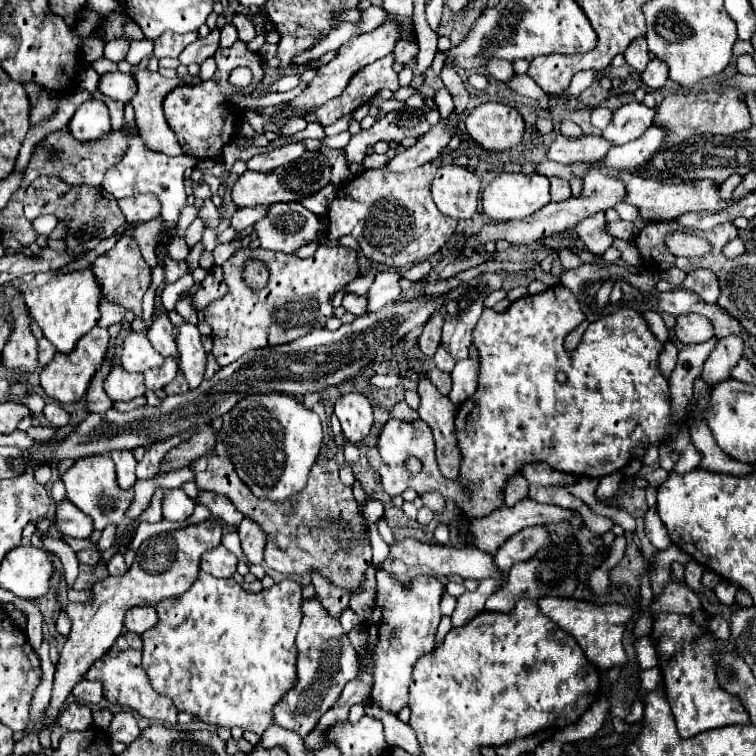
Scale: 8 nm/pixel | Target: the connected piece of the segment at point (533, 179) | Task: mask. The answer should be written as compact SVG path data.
M505 172L499 174L485 190L481 196L483 212L493 218L495 222L499 220L517 220L525 218L539 208L543 208L549 202L549 178L543 174L523 174L523 172Z

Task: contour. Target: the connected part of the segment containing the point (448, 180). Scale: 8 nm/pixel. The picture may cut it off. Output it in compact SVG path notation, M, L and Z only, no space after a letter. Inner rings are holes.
M445 164L433 180L435 206L451 218L471 218L479 204L479 178L465 166Z

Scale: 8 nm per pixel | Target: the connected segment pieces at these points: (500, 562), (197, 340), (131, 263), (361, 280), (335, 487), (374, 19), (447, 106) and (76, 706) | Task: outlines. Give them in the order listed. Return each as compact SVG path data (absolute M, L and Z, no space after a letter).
M533 526L533 528L525 528L521 532L517 532L515 536L511 536L495 554L495 562L497 568L503 572L503 576L507 576L509 568L517 562L525 562L529 560L539 548L549 546L549 536L545 526Z
M187 322L187 324L179 326L177 348L181 354L181 370L189 382L189 388L195 390L203 380L207 352L201 344L201 334L193 324Z
M129 234L119 236L117 244L111 250L107 250L105 254L97 256L97 260L93 262L91 268L93 268L95 276L97 276L97 282L103 288L103 298L109 300L109 302L113 302L113 304L123 306L127 312L133 312L135 318L141 320L143 318L141 300L143 300L143 294L151 286L151 268L143 260L139 244L135 242L135 238L129 236Z
M372 268L368 273L358 276L353 282L345 287L345 294L357 293L366 295L376 276L377 270Z
M201 456L191 466L193 470L197 470L195 484L199 490L211 490L215 494L231 498L231 502L243 516L255 520L267 532L265 564L269 568L285 576L303 574L305 568L309 574L323 574L325 578L329 578L331 584L349 590L351 594L361 592L365 572L371 564L371 546L365 546L365 550L353 550L353 554L345 554L333 542L333 530L329 530L327 522L327 518L343 518L349 526L353 526L353 530L357 530L357 526L361 524L361 514L357 514L357 502L353 498L353 492L339 480L339 464L335 460L317 460L309 472L305 488L283 502L253 496L253 492L241 482L237 472L233 470L233 464L225 456Z
M369 6L369 8L361 10L361 20L357 22L357 28L361 30L361 34L371 32L371 30L375 30L377 26L381 26L385 22L385 16L387 16L387 12L383 8Z
M439 88L439 90L435 90L433 102L435 102L435 108L439 110L441 118L447 118L447 114L453 110L453 100L451 100L451 94L449 94L447 88Z
M73 702L69 704L57 718L57 722L53 724L53 734L51 734L51 742L53 748L59 746L59 738L69 732L69 730L87 730L93 724L91 718L91 710L89 706L81 704L81 702Z

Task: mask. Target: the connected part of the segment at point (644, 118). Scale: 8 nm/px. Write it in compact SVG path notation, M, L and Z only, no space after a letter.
M641 102L623 104L615 110L613 122L603 130L603 138L611 144L627 144L637 140L653 122L655 108L647 108Z

